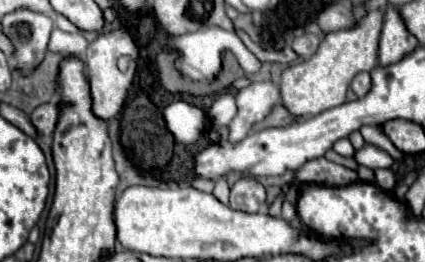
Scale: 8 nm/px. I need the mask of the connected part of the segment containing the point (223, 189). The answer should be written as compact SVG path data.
M227 175L219 177L219 181L215 183L215 189L213 189L213 195L215 195L223 205L229 205L229 183L227 183Z

